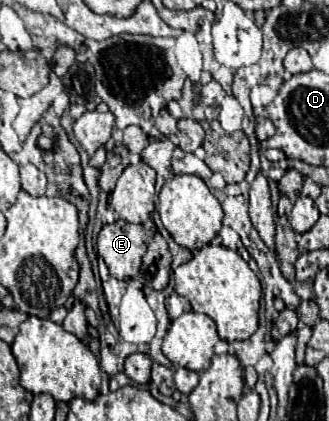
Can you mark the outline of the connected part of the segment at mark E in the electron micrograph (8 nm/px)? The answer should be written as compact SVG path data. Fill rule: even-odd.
M115 220L101 228L97 236L97 254L105 260L109 274L117 280L135 278L139 274L141 258L147 250L145 230L139 224Z

